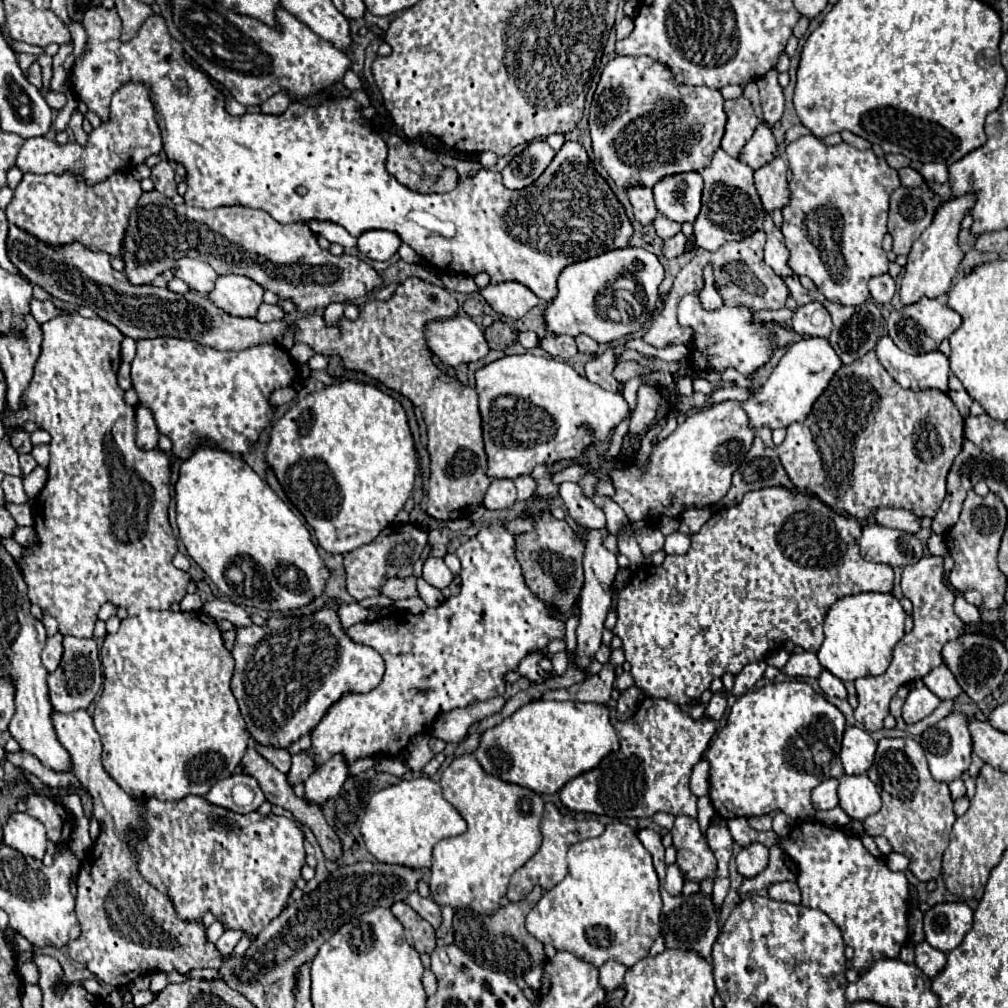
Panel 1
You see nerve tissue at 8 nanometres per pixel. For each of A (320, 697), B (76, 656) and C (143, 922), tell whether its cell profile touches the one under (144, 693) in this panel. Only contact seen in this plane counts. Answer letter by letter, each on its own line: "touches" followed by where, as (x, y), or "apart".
A: touches (237, 700)
B: touches (102, 675)
C: touches (105, 768)

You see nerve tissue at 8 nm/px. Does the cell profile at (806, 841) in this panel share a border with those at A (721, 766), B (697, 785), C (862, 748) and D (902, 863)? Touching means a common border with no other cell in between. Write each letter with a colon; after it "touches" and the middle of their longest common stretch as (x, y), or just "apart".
A: touches (737, 817)
B: apart
C: apart
D: touches (890, 868)

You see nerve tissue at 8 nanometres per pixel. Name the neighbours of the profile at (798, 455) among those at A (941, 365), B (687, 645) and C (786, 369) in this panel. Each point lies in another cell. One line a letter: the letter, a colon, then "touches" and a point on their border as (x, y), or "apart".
A: touches (899, 384)
B: touches (817, 498)
C: touches (816, 400)

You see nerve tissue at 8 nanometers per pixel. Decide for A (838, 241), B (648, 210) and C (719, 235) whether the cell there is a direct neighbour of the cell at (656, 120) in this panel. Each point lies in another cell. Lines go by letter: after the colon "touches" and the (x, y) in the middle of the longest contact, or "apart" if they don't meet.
A: apart
B: touches (638, 186)
C: touches (712, 159)

